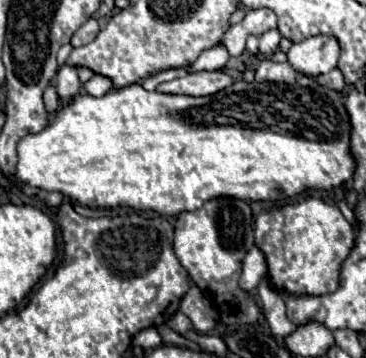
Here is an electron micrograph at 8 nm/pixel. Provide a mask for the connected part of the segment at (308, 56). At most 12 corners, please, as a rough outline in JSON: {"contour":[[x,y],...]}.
{"contour":[[317,35],[295,43],[287,61],[309,77],[335,69],[337,37]]}

